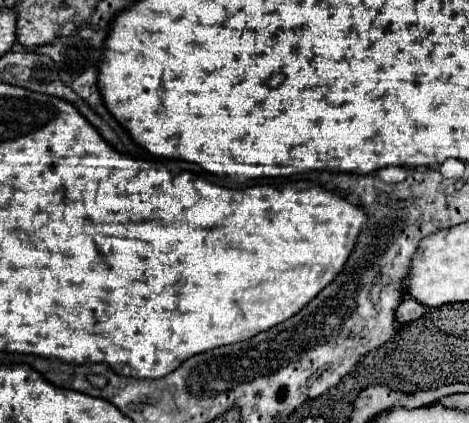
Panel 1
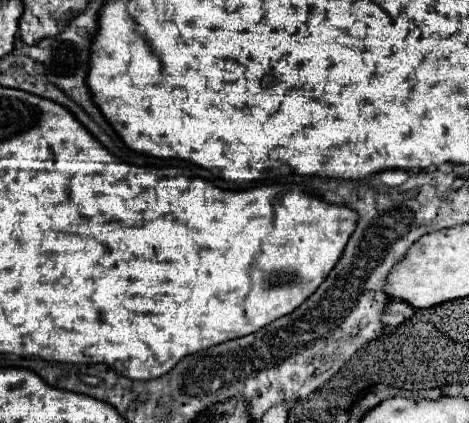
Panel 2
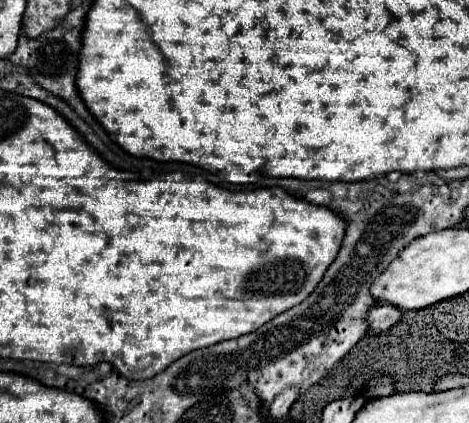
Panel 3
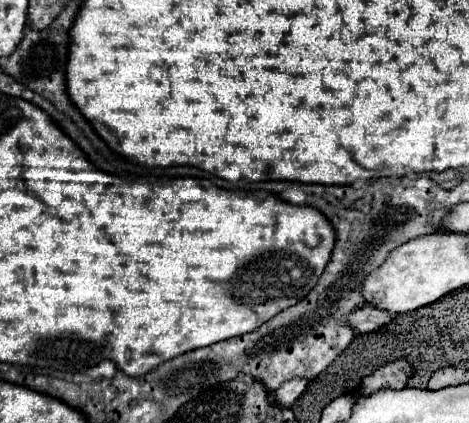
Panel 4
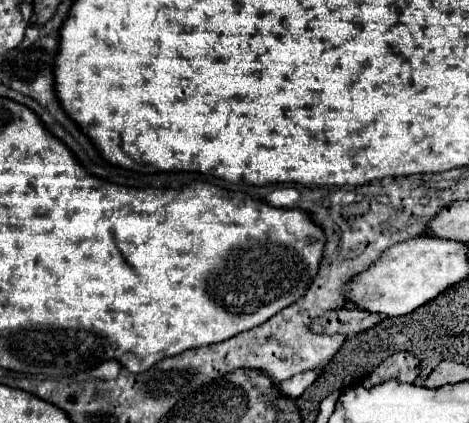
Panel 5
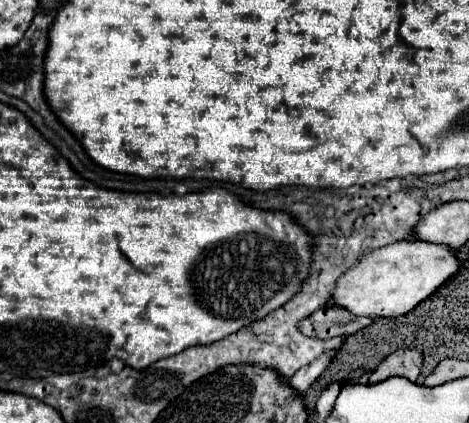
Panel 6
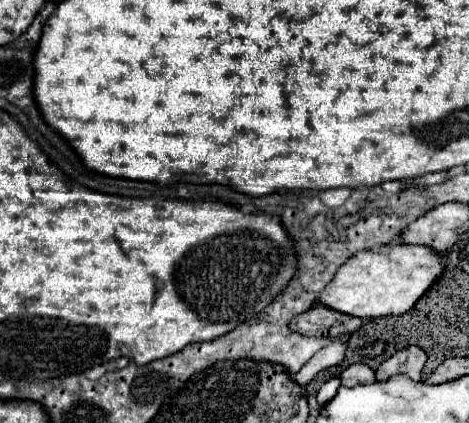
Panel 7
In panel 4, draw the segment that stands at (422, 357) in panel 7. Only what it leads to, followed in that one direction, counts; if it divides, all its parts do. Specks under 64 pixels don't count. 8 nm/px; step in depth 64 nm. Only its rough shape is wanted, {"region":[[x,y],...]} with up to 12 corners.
{"region":[[404,358],[380,366],[362,380],[362,394],[404,388],[412,364]]}

